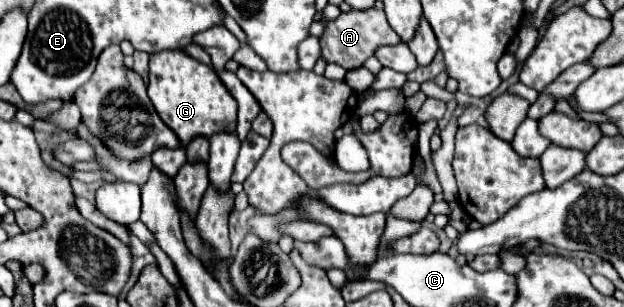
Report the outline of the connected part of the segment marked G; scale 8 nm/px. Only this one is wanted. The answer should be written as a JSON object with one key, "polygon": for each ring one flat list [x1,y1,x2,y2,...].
{"polygon":[[164,49,164,53,150,55,150,81,148,81,148,97,152,99,160,119,180,137,182,147,196,135,210,137,218,131,228,131,236,127,236,101,226,89,226,85,220,81,216,71,210,65,200,63,198,59,190,57,184,49]]}

